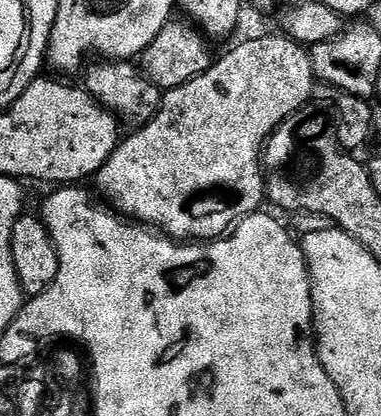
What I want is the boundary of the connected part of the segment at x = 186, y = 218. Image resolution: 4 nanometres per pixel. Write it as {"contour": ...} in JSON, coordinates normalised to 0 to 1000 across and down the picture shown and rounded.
{"contour":[[[740,79],[719,82],[622,106],[598,132],[572,135],[528,185],[436,221],[415,272],[315,341],[244,423],[247,457],[260,457],[315,519],[415,550],[441,575],[551,579],[598,563],[630,526],[688,500],[696,442],[685,375],[701,332],[769,269],[819,245],[832,209],[814,120]]]}

